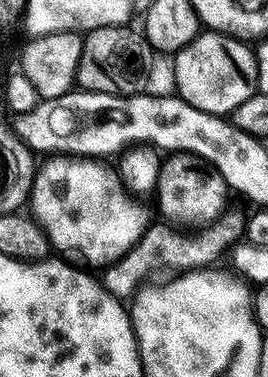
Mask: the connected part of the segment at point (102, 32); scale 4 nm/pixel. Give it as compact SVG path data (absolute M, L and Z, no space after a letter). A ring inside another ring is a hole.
M134 27L98 28L83 36L75 84L85 92L131 96L143 87L147 76L149 45Z

